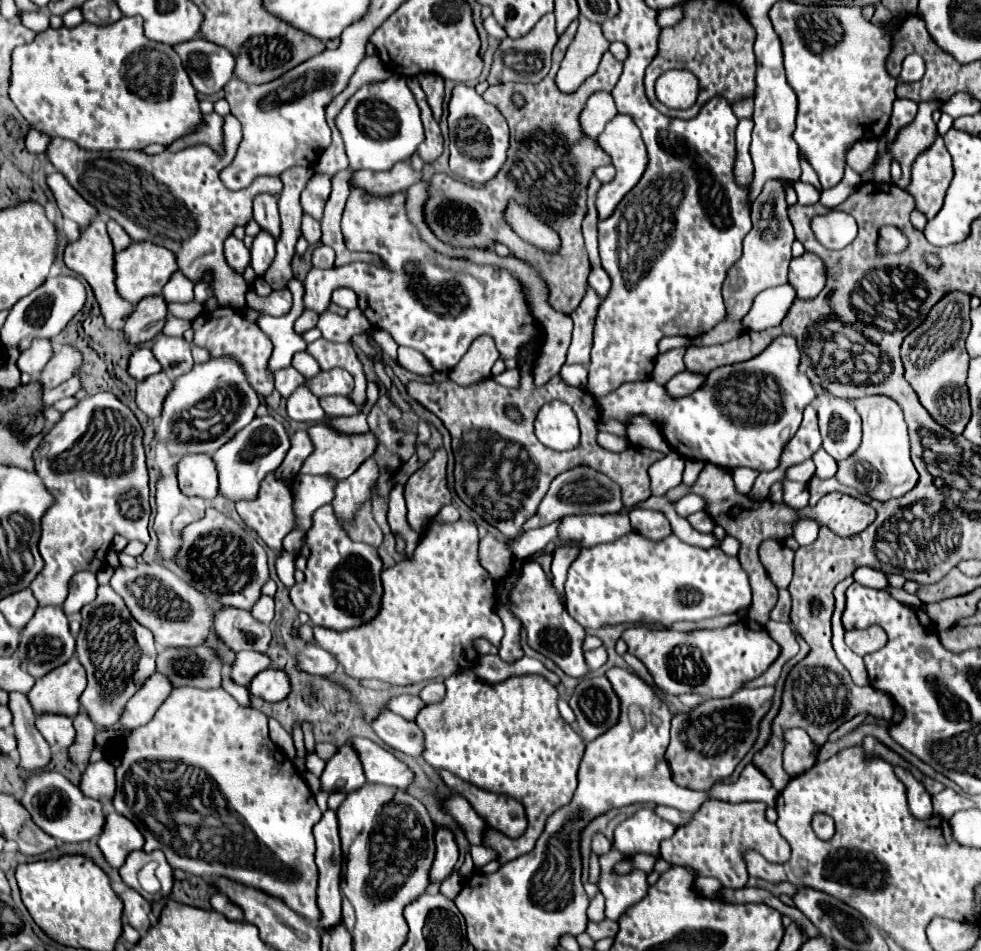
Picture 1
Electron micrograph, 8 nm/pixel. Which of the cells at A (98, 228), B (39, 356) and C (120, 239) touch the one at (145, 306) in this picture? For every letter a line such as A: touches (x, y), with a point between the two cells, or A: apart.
A: touches (129, 315)
B: apart
C: apart

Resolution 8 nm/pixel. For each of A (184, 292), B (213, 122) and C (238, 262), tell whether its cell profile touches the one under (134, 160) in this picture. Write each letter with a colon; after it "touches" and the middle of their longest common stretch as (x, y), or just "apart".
A: touches (186, 277)
B: touches (204, 144)
C: touches (224, 257)

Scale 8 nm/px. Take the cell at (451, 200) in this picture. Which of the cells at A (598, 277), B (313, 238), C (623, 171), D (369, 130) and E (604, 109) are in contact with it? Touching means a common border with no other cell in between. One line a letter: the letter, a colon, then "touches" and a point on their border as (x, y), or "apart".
A: touches (587, 275)
B: apart
C: touches (604, 150)
D: apart
E: touches (583, 109)

